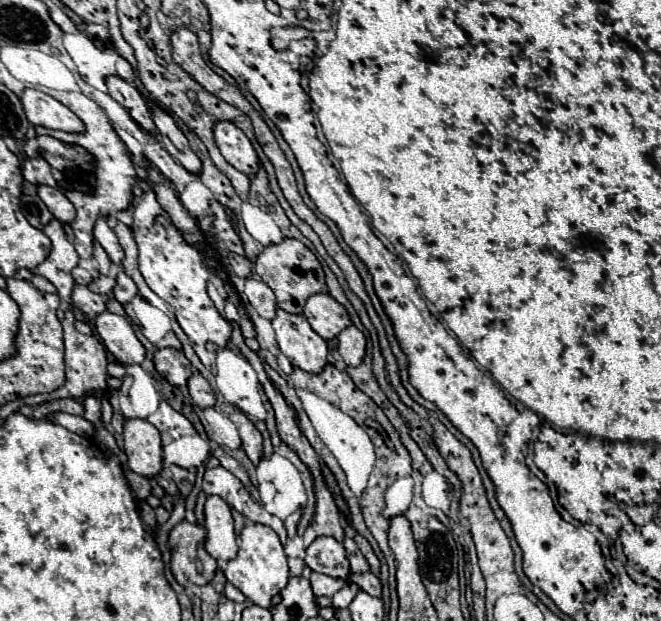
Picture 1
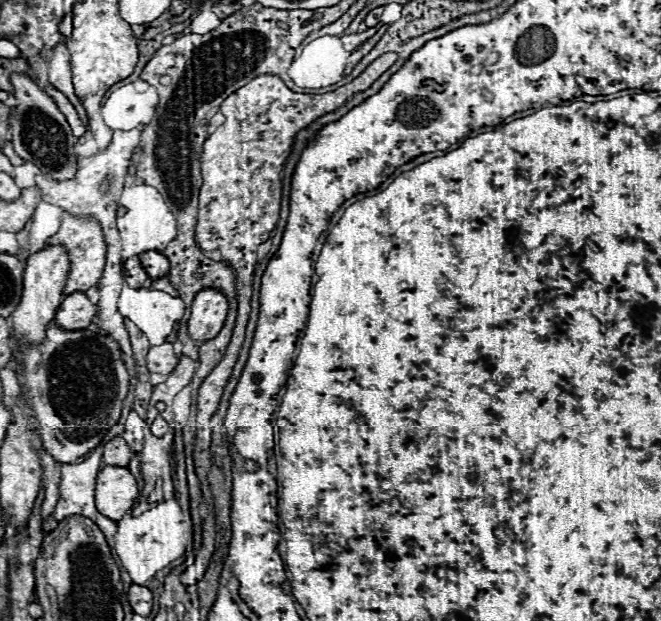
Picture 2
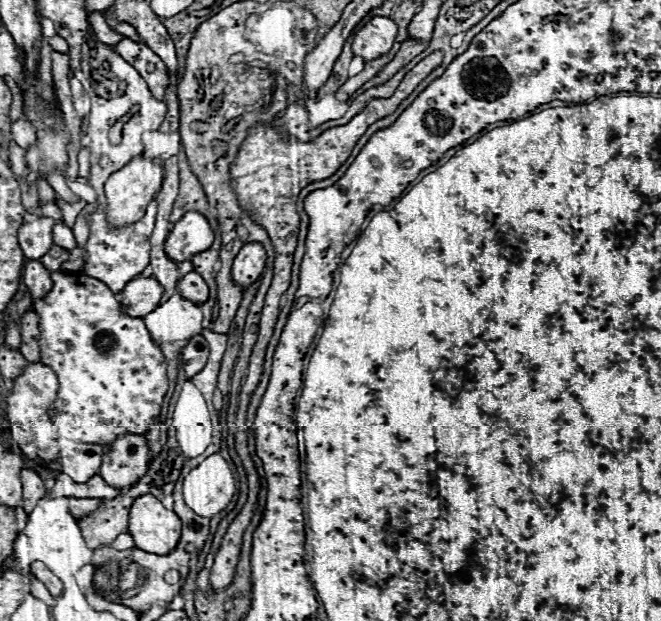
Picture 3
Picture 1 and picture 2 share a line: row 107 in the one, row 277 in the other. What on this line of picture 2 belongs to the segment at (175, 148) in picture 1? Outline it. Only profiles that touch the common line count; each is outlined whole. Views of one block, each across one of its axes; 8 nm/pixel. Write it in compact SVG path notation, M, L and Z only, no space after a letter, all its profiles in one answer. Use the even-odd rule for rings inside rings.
M154 250L138 254L138 258L140 258L140 262L142 262L142 266L144 266L144 270L146 270L146 274L150 278L160 278L160 276L164 276L168 272L168 260L166 260L166 256L156 254Z

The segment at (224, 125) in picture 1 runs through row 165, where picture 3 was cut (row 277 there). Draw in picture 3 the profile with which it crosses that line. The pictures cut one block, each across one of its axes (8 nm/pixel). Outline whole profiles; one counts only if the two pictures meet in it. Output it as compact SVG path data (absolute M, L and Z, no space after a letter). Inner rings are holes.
M250 242L238 252L238 256L232 262L232 282L240 288L250 286L260 278L264 264L266 264L266 252L262 244Z

